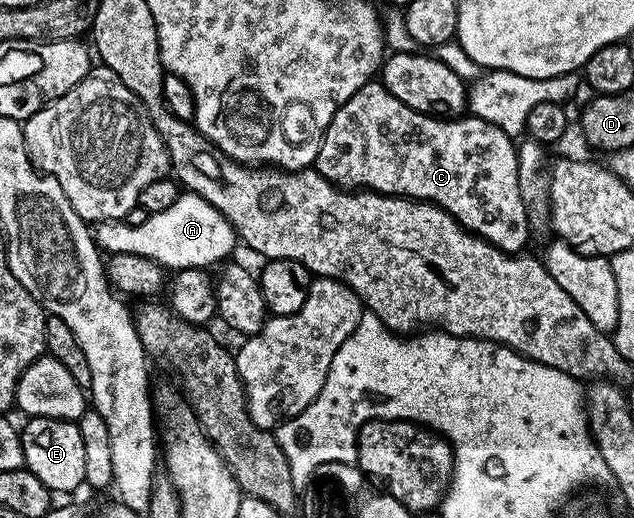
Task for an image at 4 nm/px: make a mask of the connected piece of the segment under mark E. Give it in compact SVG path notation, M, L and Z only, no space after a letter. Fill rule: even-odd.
M32 418L21 426L23 464L45 488L56 495L67 494L85 483L85 444L81 441L78 421L65 418Z

